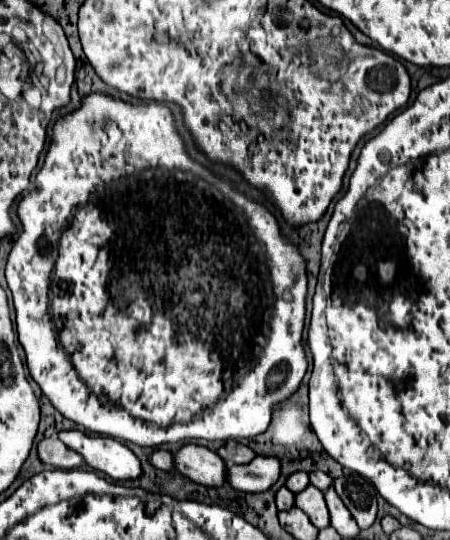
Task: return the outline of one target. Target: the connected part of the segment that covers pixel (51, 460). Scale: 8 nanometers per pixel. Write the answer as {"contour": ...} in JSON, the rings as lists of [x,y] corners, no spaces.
{"contour":[[[56,437],[42,439],[38,443],[38,457],[42,463],[60,467],[60,469],[76,469],[76,467],[84,465],[82,457],[78,453],[66,449],[66,445],[62,445],[62,441],[58,441]]]}

